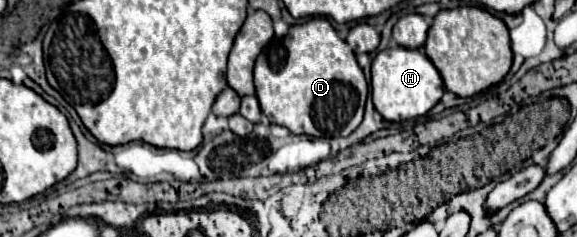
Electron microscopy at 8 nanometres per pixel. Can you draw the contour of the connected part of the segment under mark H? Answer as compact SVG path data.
M389 46L379 52L371 66L371 98L375 110L389 122L403 122L427 114L443 96L443 80L423 50Z

